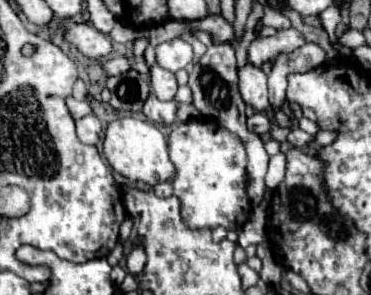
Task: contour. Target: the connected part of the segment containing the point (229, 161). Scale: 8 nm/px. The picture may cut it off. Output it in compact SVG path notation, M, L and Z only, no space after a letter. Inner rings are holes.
M214 120L180 122L168 136L170 162L176 166L172 180L174 196L180 200L180 216L192 230L226 228L238 230L252 210L246 196L246 150L240 138Z

